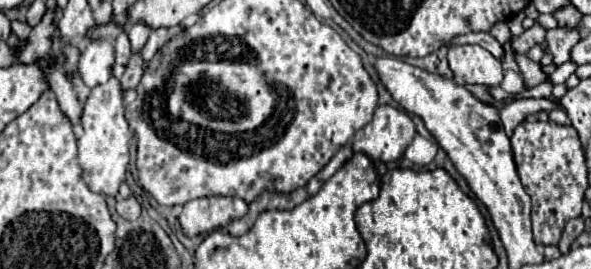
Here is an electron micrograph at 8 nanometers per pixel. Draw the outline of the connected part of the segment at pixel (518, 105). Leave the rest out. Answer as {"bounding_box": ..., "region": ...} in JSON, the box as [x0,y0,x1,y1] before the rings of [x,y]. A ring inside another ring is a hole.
{"bounding_box":[501,99,557,137],"region":[[[515,99],[515,101],[507,103],[501,109],[501,121],[503,121],[505,133],[511,137],[515,127],[519,123],[523,123],[527,115],[531,115],[535,111],[551,111],[555,107],[557,107],[557,103],[553,103],[549,99]]]}

